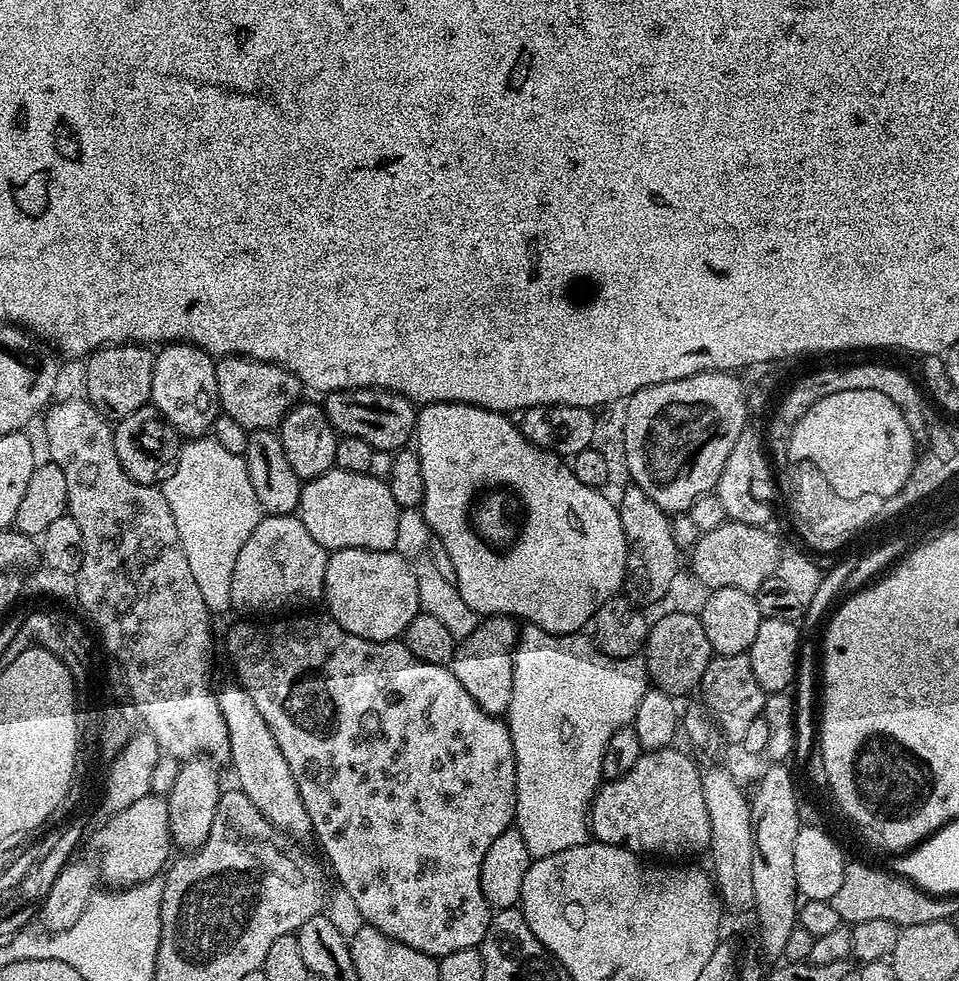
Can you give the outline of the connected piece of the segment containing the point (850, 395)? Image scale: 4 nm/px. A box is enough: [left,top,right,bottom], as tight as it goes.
[788,390,916,498]

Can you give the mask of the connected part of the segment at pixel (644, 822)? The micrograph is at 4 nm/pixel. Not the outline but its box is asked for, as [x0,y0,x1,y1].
[590,746,711,856]

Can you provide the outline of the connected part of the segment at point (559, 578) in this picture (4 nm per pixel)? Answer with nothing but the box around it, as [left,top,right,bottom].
[414,402,628,636]

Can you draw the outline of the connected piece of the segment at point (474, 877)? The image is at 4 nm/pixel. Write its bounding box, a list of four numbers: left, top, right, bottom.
[224,614,516,958]

